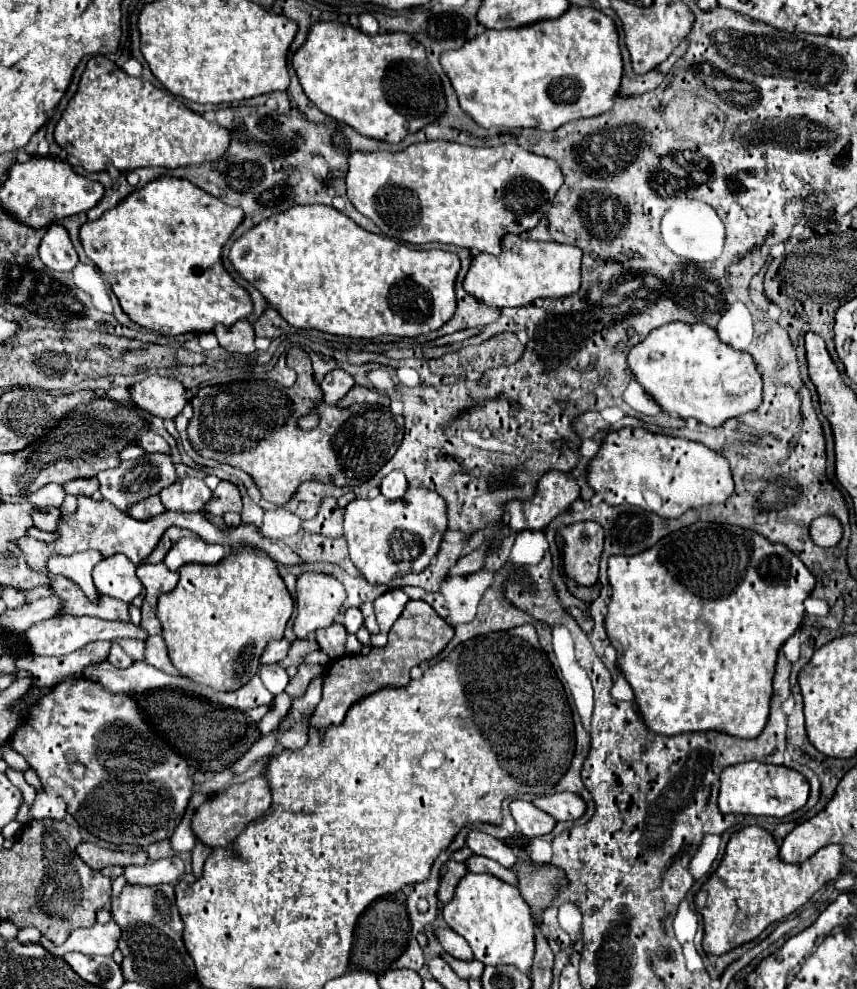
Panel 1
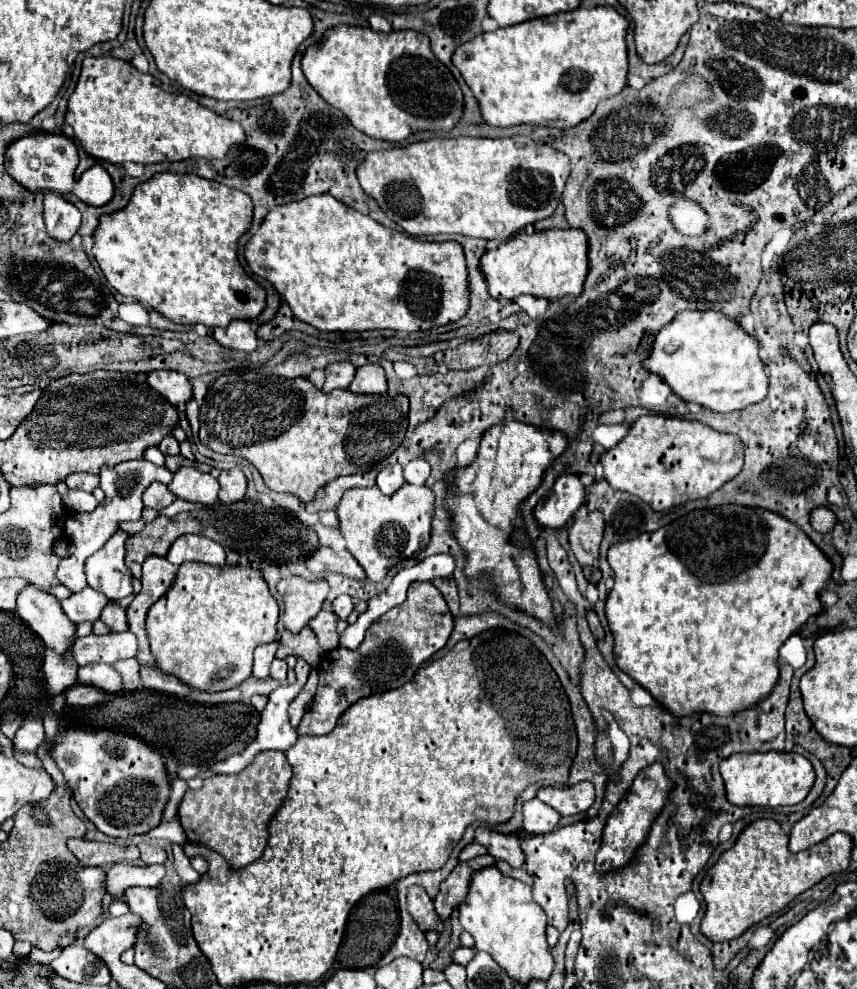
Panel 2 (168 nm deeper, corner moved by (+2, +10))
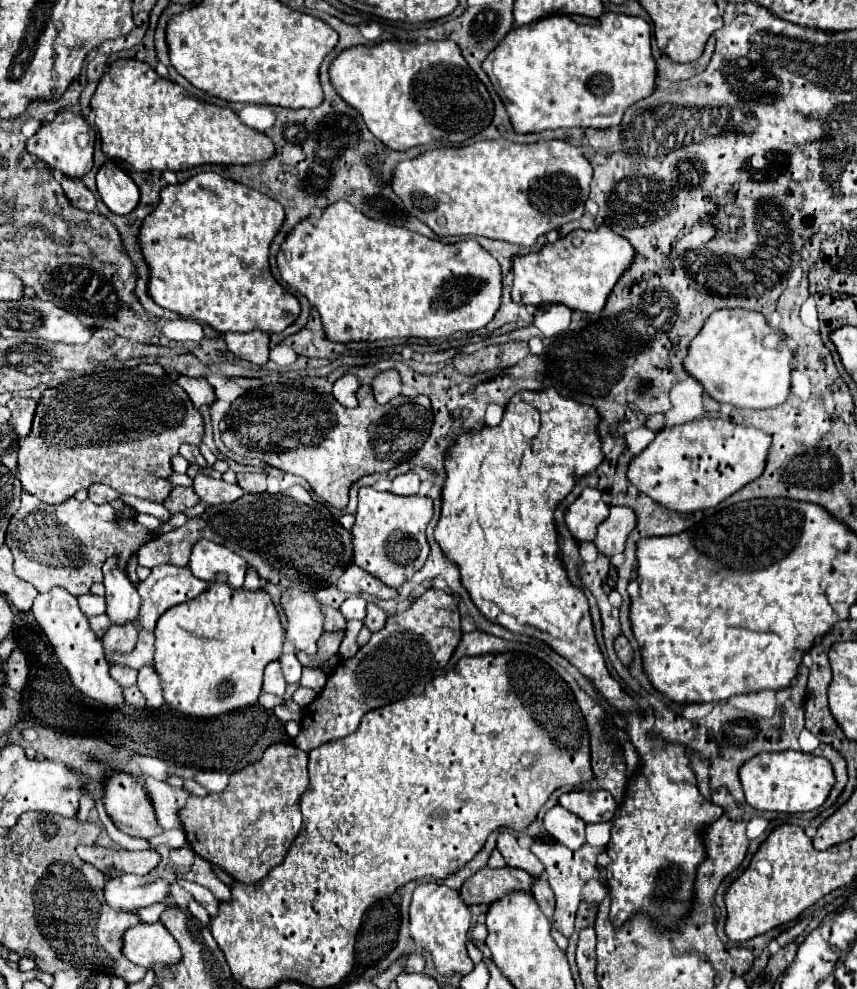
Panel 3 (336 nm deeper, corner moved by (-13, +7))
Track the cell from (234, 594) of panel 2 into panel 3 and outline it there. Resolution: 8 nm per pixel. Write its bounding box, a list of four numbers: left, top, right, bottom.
[153,581,285,717]

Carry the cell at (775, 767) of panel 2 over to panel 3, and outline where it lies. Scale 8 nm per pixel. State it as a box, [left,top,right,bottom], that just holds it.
[739,751,835,813]

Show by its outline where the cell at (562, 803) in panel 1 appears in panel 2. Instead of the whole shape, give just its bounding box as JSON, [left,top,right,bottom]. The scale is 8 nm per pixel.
[538,782,594,816]

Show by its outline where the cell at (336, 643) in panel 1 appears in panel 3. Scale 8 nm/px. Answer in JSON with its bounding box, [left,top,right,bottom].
[321,605,345,631]

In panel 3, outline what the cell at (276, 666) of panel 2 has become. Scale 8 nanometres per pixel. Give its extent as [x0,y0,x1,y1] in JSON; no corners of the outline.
[279,653,301,683]

